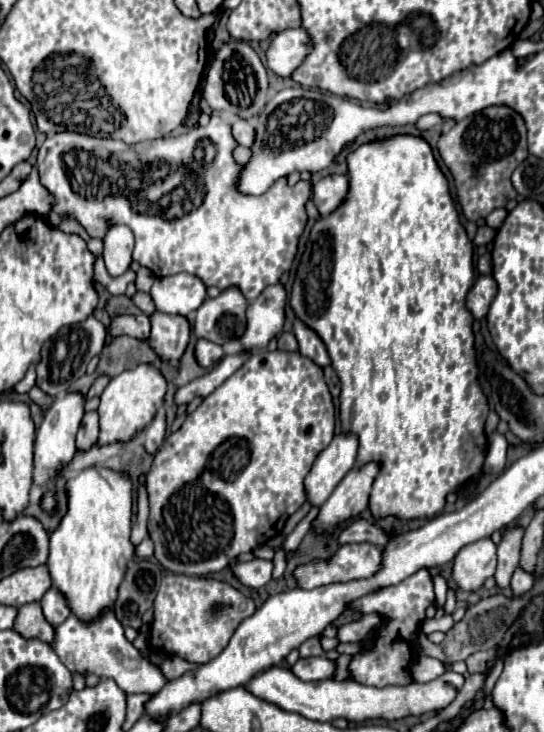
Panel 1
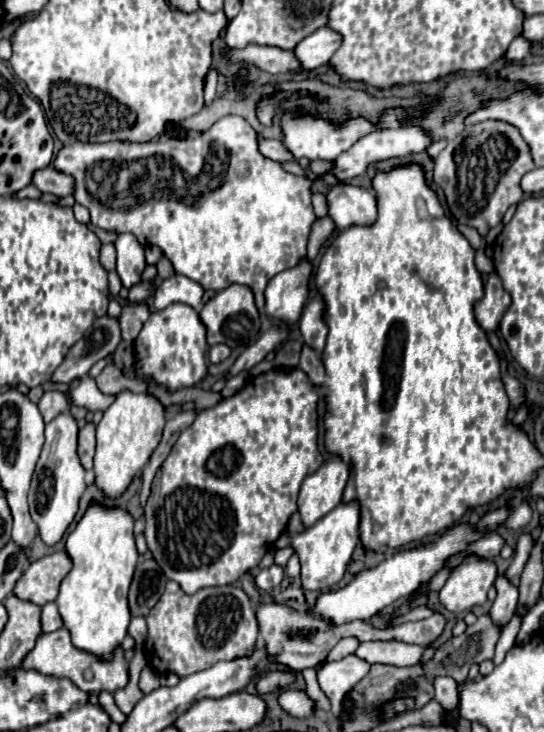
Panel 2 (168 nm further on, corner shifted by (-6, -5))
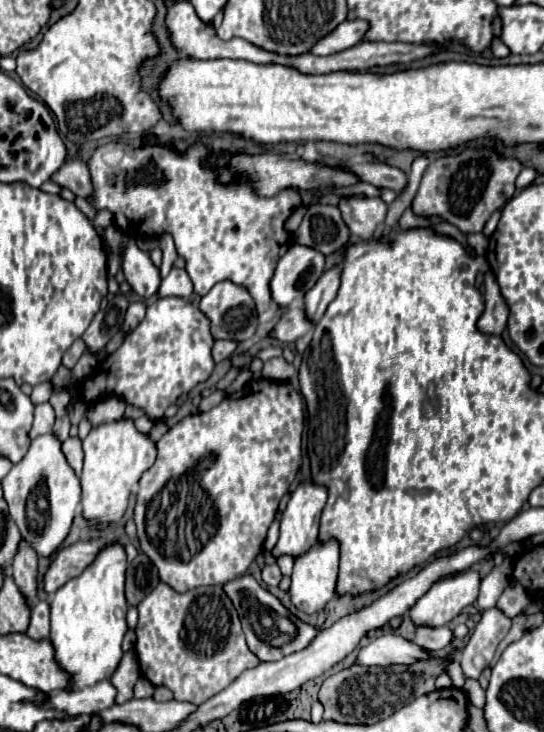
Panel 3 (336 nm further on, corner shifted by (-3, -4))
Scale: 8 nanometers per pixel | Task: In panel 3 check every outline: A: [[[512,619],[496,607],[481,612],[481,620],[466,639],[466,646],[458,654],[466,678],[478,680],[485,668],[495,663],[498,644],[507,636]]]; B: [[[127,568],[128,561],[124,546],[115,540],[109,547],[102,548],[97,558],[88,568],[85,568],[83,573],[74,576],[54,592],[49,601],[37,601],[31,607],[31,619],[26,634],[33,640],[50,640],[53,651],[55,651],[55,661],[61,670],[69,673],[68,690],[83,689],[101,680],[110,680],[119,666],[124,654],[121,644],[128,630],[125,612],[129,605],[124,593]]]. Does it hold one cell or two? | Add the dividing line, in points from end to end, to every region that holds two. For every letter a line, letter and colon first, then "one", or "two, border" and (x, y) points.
A: one
B: two, border (49, 601), (49, 620), (48, 638)

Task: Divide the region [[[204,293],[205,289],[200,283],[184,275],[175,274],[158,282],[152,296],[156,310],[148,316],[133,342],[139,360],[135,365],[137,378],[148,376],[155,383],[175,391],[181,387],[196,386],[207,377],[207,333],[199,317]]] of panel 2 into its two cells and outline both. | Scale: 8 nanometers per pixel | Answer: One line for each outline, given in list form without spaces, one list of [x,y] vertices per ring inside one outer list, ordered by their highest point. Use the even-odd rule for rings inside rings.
[[[175,274],[158,282],[153,305],[156,310],[166,309],[171,303],[182,303],[193,307],[196,312],[203,307],[205,289],[197,281]]]
[[[171,303],[166,309],[155,310],[148,316],[138,337],[134,340],[134,351],[138,356],[137,378],[145,376],[155,383],[175,391],[181,387],[196,386],[207,377],[207,333],[200,322],[199,312],[182,303]]]

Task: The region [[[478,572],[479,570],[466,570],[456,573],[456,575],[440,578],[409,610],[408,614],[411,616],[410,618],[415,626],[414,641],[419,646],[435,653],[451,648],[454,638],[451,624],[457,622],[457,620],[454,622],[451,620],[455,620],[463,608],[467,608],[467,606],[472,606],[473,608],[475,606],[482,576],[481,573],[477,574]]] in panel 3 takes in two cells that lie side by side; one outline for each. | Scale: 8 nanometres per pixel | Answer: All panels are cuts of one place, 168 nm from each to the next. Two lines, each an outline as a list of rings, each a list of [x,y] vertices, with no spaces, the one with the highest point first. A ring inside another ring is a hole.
[[[466,570],[437,580],[409,610],[414,626],[440,628],[457,622],[451,620],[455,620],[463,608],[475,606],[482,576],[478,572]]]
[[[451,625],[440,626],[440,628],[415,627],[414,641],[419,646],[438,653],[440,650],[451,648],[454,638],[452,629]]]

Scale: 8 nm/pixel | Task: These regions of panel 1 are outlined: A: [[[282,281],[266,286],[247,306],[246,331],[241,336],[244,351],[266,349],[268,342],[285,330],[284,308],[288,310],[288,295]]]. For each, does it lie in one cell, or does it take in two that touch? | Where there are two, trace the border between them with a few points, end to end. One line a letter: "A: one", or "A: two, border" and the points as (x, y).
A: one

